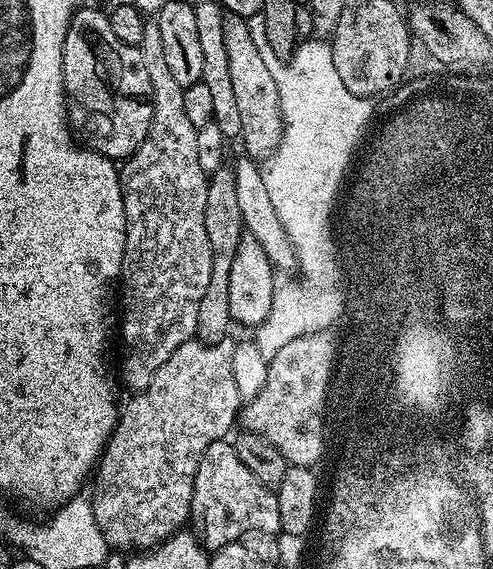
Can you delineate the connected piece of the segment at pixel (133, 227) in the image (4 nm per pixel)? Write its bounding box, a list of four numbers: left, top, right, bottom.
[119,20,211,391]

